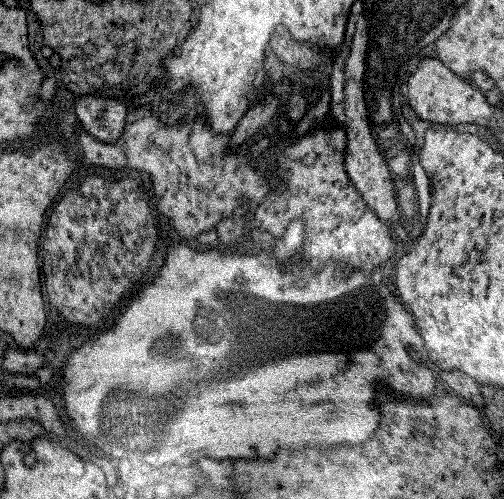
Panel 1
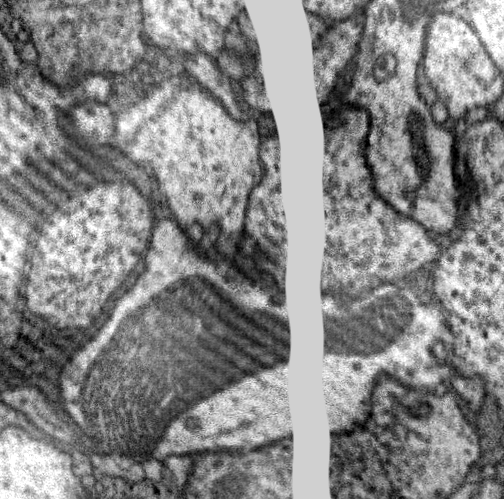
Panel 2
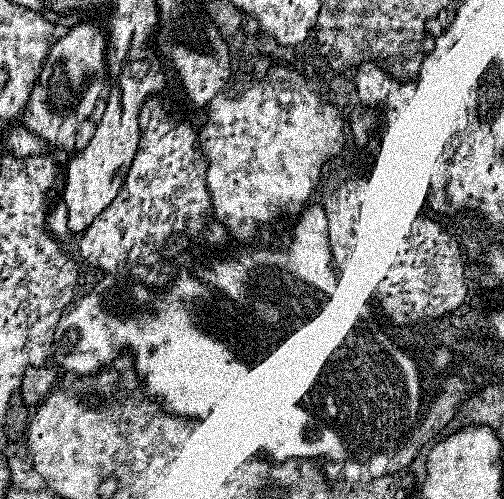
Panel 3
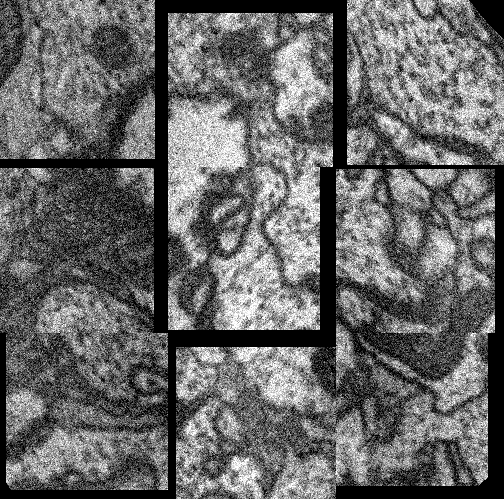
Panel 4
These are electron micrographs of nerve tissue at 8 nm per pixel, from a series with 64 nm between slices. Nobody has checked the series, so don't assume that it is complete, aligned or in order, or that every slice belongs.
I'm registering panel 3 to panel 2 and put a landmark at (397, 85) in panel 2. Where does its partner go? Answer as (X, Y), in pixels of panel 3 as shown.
(123, 92)

